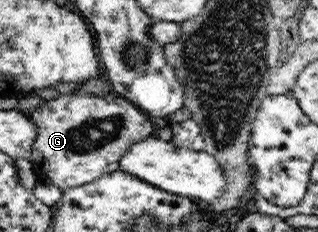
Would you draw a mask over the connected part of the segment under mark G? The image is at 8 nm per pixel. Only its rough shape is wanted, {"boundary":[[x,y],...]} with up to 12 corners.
{"boundary":[[69,92],[24,113],[31,162],[62,191],[119,170],[154,134],[118,94]]}

